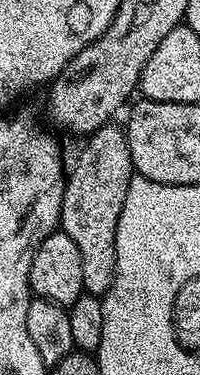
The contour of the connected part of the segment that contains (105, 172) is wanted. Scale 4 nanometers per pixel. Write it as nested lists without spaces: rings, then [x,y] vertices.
[[[108,122],[87,136],[77,161],[71,164],[67,172],[63,206],[61,207],[60,231],[65,232],[79,246],[79,255],[83,257],[83,286],[90,296],[104,297],[105,291],[115,278],[115,230],[119,226],[119,214],[123,214],[123,201],[127,198],[127,186],[135,175],[129,137],[126,129],[116,122]]]

